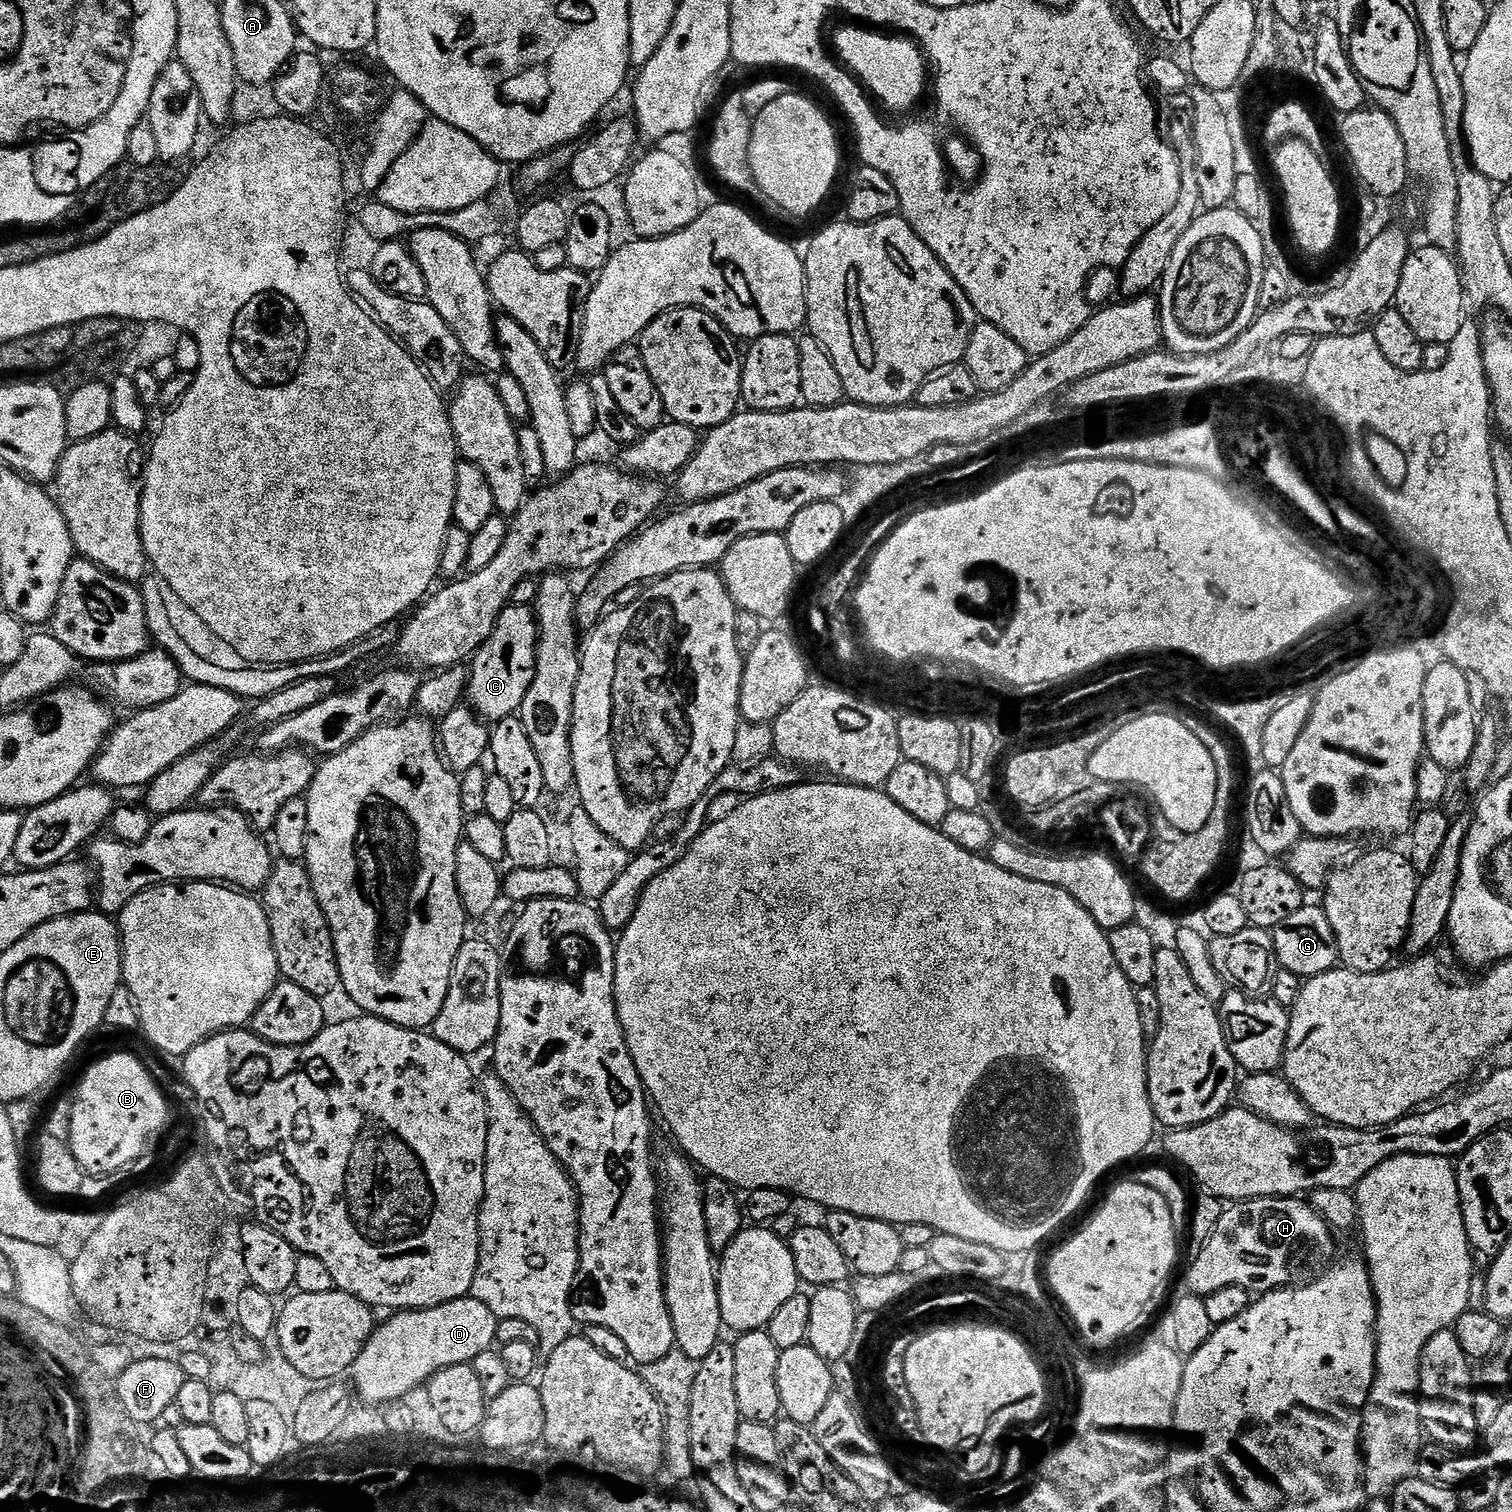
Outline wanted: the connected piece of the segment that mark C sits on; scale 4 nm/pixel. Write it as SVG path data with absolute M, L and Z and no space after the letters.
M509 603L496 620L490 638L467 665L467 703L473 712L485 722L505 720L519 713L522 698L530 690L536 673L536 647L540 644L540 632L536 629L536 613L527 604Z

